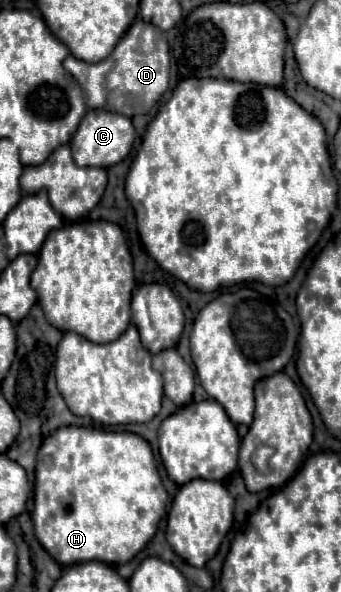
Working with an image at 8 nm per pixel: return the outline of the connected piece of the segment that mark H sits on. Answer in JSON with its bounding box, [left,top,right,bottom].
[33,427,167,565]

